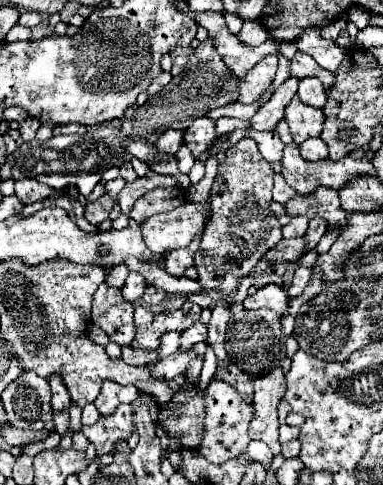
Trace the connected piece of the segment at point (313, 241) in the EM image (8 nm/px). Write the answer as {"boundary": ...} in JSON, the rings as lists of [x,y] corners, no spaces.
{"boundary":[[[311,219],[305,241],[307,241],[307,249],[315,249],[315,245],[319,243],[319,239],[323,237],[323,233],[327,231],[325,223],[321,223],[321,219]]]}

